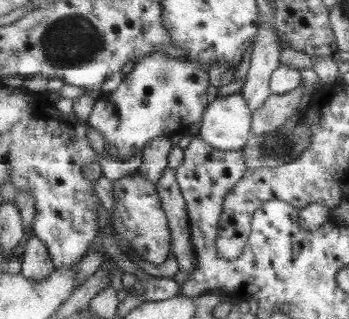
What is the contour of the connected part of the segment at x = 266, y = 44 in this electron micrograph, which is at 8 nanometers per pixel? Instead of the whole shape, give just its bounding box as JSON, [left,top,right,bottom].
[241,23,282,112]

